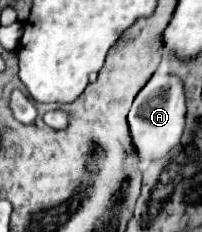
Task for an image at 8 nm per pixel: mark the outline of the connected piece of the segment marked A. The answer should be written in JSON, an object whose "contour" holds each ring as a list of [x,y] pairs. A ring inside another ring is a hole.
{"contour":[[[154,73],[150,81],[142,87],[142,91],[136,95],[134,105],[128,113],[128,125],[134,139],[134,145],[138,147],[138,155],[142,165],[148,161],[156,161],[170,147],[178,145],[178,139],[184,131],[184,115],[186,115],[186,97],[184,97],[184,85],[178,75],[172,73]]]}

